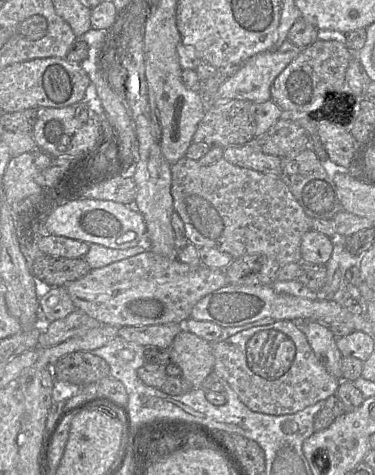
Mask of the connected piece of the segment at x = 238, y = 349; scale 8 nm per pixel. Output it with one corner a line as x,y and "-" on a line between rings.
278,320
211,344
215,357
214,371
228,382
239,399
254,412
294,414
335,395
340,382
316,357
299,322

